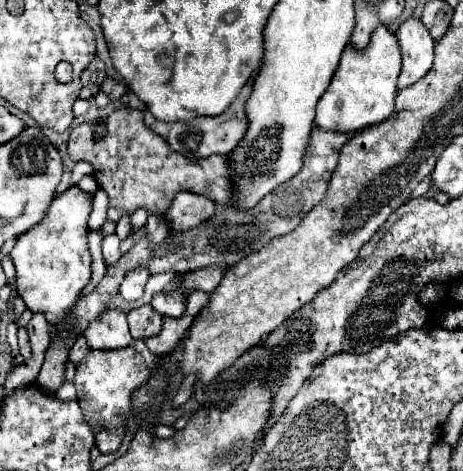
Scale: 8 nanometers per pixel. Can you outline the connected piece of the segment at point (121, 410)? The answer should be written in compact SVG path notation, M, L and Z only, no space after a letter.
M119 348L119 350L89 350L87 356L77 364L75 370L75 388L77 388L77 402L83 410L85 420L95 432L97 448L101 454L117 452L117 448L123 442L123 436L127 432L127 416L131 416L131 394L139 390L147 380L151 378L151 368L145 364L143 356L131 348Z

